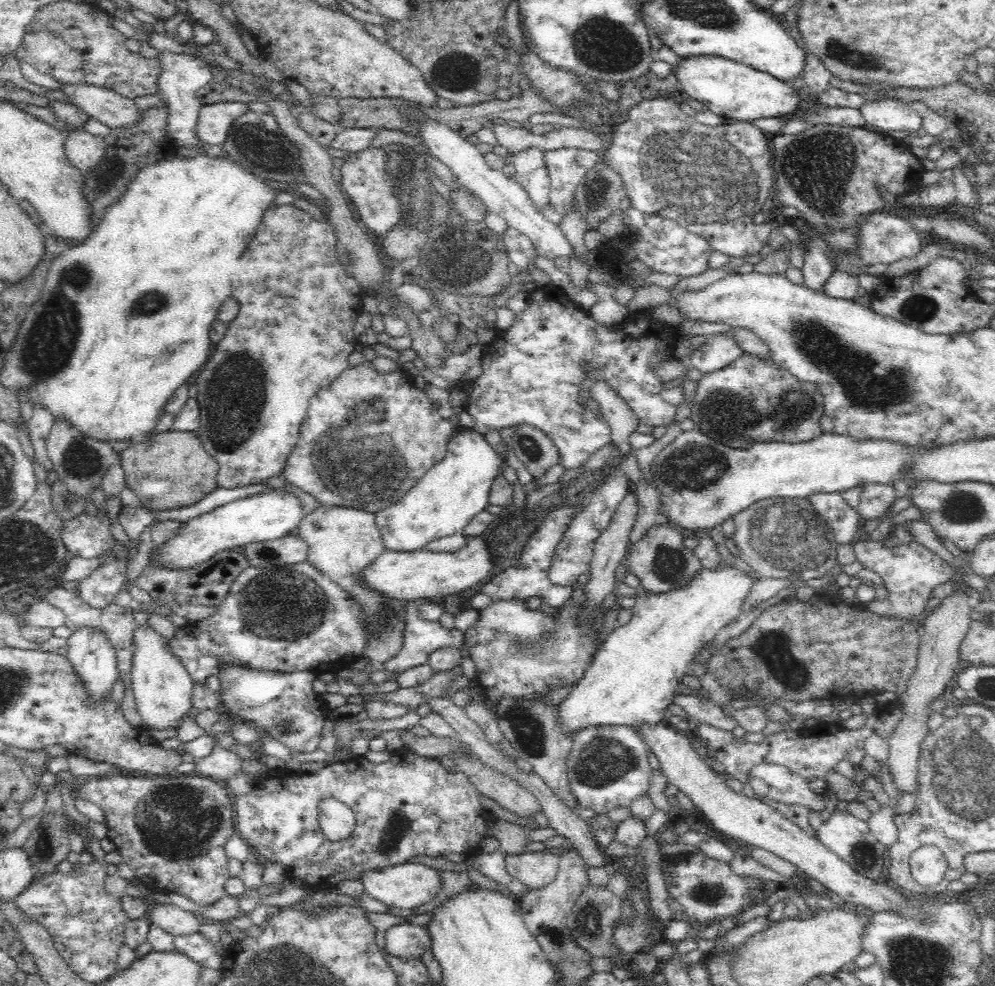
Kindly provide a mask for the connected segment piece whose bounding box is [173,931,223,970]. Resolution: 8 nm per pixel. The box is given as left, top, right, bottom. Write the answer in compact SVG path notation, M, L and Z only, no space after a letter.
M199 931L186 936L175 936L173 945L201 968L220 970L222 967L223 955L216 955L214 945Z

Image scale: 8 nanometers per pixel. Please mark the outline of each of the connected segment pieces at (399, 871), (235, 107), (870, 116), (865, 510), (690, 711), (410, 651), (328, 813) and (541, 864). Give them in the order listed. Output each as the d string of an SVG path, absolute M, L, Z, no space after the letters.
M410 861L387 866L381 869L368 869L361 874L359 878L364 886L365 893L377 901L383 902L389 907L396 908L414 908L434 898L441 884L439 871L421 863L412 863Z
M241 102L203 104L195 126L197 137L206 144L222 145L232 121L246 111L252 110Z
M884 96L872 102L866 100L859 109L865 122L878 126L882 132L900 130L917 134L922 131L922 117L912 109L911 104L898 99Z
M871 483L864 485L858 504L855 505L861 523L872 518L883 518L895 499L896 490L893 485Z
M675 694L673 704L680 706L689 717L688 722L692 727L694 722L710 724L713 728L720 728L732 732L738 723L732 717L725 716L723 710L716 706L710 699L700 698L694 694Z
M429 599L409 601L407 604L403 645L390 663L390 668L394 673L426 664L430 654L436 649L454 647L459 650L465 642L465 635L461 631L455 628L448 631L438 621L427 621L420 618L418 606L426 602L429 602Z
M325 798L319 802L320 830L328 841L338 842L351 836L356 826L355 814L339 800Z
M546 852L505 853L506 871L531 889L550 884L557 875L560 857Z

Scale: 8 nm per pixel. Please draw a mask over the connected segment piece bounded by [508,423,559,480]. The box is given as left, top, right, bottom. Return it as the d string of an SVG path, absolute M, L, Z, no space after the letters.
M520 423L508 444L534 480L559 463L557 446L535 426Z

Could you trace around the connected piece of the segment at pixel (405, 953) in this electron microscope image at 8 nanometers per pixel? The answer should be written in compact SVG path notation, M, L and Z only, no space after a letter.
M411 923L396 924L385 931L386 952L398 958L423 958L431 948L427 927Z

